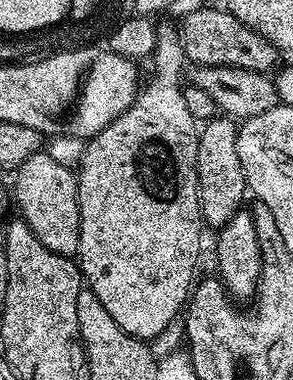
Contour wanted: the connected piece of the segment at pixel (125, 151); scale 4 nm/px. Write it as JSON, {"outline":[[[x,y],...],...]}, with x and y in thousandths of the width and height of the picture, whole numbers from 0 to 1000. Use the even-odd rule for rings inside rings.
{"outline":[[[532,66],[532,111],[526,134],[512,153],[515,168],[532,168],[532,184],[519,192],[519,205],[502,205],[498,221],[468,242],[457,271],[389,313],[389,324],[365,329],[348,345],[334,345],[328,361],[311,363],[294,379],[283,421],[266,434],[266,474],[259,500],[266,503],[266,545],[273,547],[273,663],[266,668],[266,695],[283,737],[297,758],[314,763],[321,776],[334,776],[334,797],[362,808],[375,839],[416,861],[444,884],[464,887],[474,897],[512,900],[546,874],[563,871],[584,850],[618,832],[621,816],[642,803],[648,774],[659,768],[638,755],[642,729],[652,713],[686,695],[683,682],[683,611],[703,603],[703,584],[683,566],[683,484],[676,482],[676,324],[662,303],[648,303],[648,289],[635,284],[635,261],[621,232],[614,200],[628,192],[635,153],[628,145],[628,108],[614,97],[614,76],[604,68]]]}

